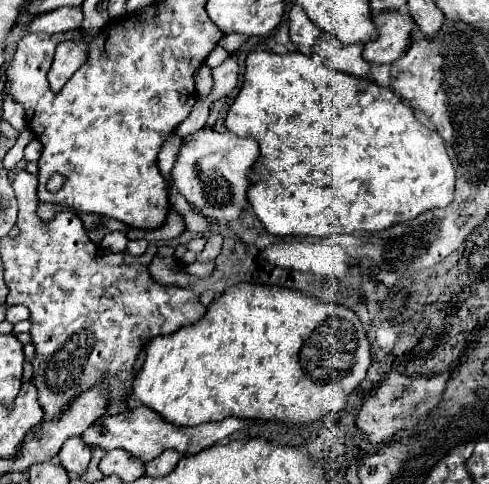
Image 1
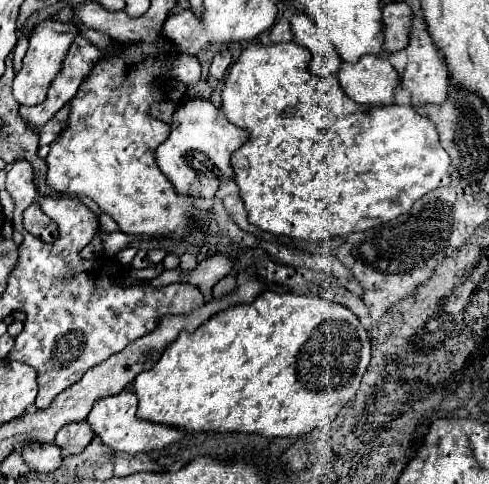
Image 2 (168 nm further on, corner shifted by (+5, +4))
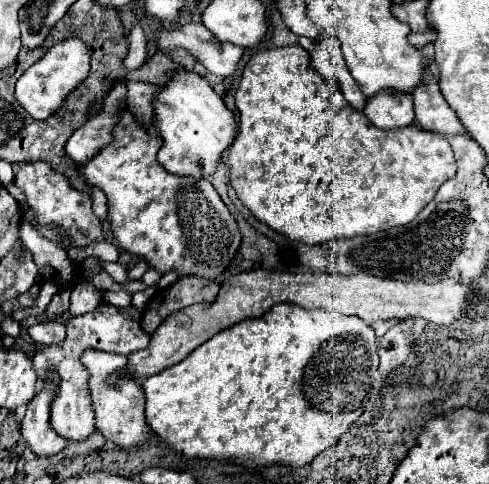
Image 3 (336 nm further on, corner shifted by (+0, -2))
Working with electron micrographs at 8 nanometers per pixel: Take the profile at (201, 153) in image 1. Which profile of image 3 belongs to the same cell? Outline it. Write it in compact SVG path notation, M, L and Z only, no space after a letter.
M180 71L168 81L154 99L154 119L164 139L158 151L160 165L180 177L208 179L216 173L222 153L230 147L236 135L236 121L232 111L226 109L224 101L214 93L208 81L196 73Z

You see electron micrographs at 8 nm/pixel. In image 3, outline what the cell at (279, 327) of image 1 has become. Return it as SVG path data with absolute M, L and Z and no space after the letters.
M278 303L270 311L266 311L258 319L246 319L242 323L236 323L220 333L216 333L212 339L208 339L204 345L200 345L196 351L192 351L184 361L178 365L172 365L164 369L162 373L156 373L148 377L142 383L144 395L146 395L146 423L162 441L166 441L172 449L188 455L188 457L206 457L206 459L230 459L236 463L258 463L258 465L270 465L270 463L284 463L292 467L300 467L310 463L318 453L322 453L326 447L334 445L342 433L348 431L350 423L356 421L364 409L370 403L370 395L374 393L372 387L372 375L378 369L378 353L376 353L376 335L374 329L364 323L362 319L340 315L336 311L322 311L322 309L304 309L290 303Z

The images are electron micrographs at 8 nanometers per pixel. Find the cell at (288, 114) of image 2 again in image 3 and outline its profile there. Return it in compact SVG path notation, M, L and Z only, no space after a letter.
M290 45L290 47L280 47L280 49L276 47L276 49L266 49L266 51L254 53L242 73L240 87L236 91L236 107L240 111L240 129L230 147L230 157L228 157L230 173L232 173L230 183L232 183L234 191L238 193L240 201L252 211L252 215L258 221L266 223L276 233L286 235L288 239L300 241L304 245L326 243L332 239L350 239L350 237L358 237L358 235L372 235L378 231L386 231L390 227L408 225L422 211L422 207L436 195L440 185L444 181L452 179L452 175L456 173L454 155L452 155L452 149L450 149L450 143L446 141L446 137L442 137L436 131L432 131L432 133L424 131L418 125L402 127L396 131L380 131L380 127L372 127L372 123L368 123L368 119L362 115L362 111L358 111L350 103L346 103L342 91L336 85L324 81L320 75L316 75L310 69L310 55L300 45Z

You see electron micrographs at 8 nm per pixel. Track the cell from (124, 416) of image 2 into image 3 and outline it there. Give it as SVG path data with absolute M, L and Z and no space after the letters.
M84 351L82 363L90 371L90 393L92 393L98 431L108 441L116 443L120 449L130 449L130 447L144 445L152 437L152 433L150 433L150 427L146 425L145 398L140 385L136 381L126 381L118 387L106 385L106 377L116 373L118 369L122 369L126 365L126 357L124 355L114 355L114 353Z

